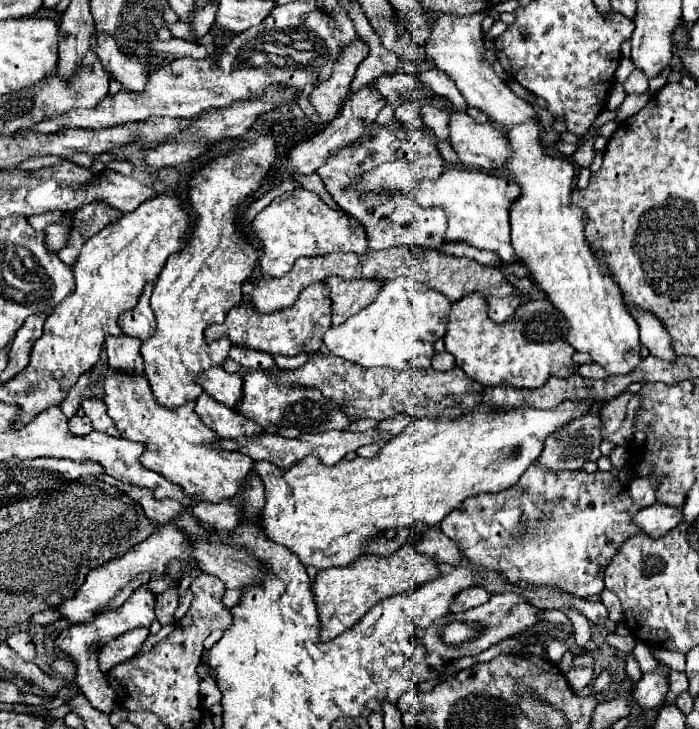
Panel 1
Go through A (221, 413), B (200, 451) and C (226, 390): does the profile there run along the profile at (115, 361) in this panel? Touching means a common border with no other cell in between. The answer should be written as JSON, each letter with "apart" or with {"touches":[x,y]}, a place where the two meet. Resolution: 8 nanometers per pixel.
{"A":"apart","B":{"touches":[126,373]},"C":"apart"}

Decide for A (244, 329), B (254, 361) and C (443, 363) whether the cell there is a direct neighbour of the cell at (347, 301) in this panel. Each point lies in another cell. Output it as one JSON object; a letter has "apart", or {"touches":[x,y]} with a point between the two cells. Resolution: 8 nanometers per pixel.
{"A":{"touches":[331,302]},"B":"apart","C":"apart"}

